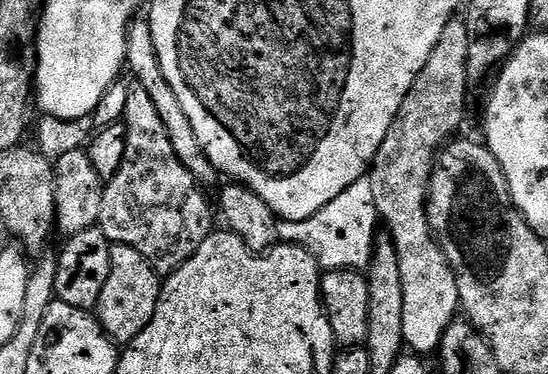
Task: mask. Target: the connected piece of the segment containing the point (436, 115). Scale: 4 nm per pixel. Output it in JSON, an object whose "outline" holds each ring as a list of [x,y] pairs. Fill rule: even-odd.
{"outline":[[[460,17],[449,19],[442,37],[438,37],[438,45],[434,45],[434,53],[430,53],[430,61],[422,65],[422,73],[410,85],[410,93],[406,93],[402,109],[398,109],[366,176],[374,189],[379,222],[388,226],[386,234],[397,250],[402,275],[404,341],[420,357],[428,357],[439,348],[446,329],[461,310],[455,275],[428,224],[428,182],[436,156],[464,123],[470,86],[469,49],[467,22]]]}

